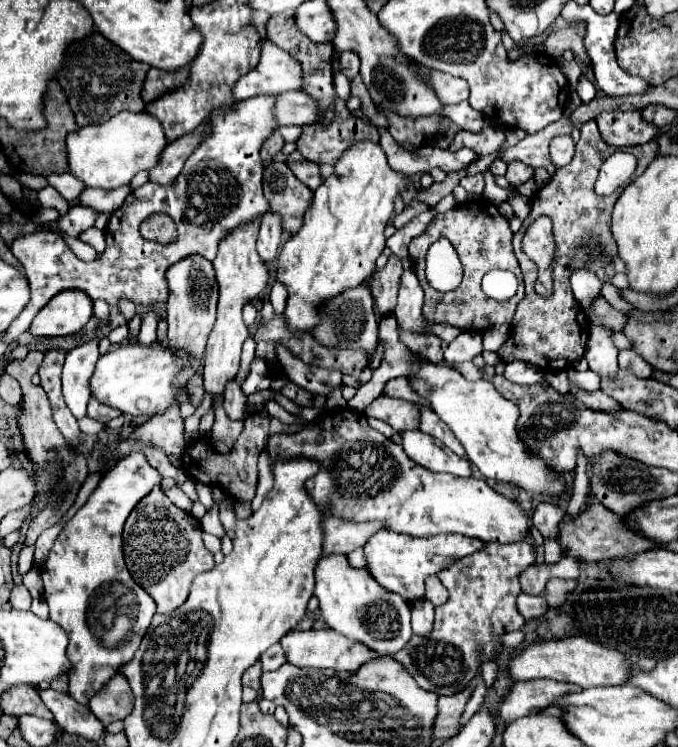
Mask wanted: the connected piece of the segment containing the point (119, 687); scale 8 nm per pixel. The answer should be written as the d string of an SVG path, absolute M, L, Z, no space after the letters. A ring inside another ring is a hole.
M114 675L112 681L108 681L108 685L90 699L88 707L90 711L94 709L94 715L104 725L126 719L134 707L134 695L128 681L120 675Z

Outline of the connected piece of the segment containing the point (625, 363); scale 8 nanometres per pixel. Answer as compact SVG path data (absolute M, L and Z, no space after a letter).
M632 349L630 351L622 351L618 361L620 361L620 367L630 369L634 375L638 375L642 379L652 379L654 377L654 369L650 367L650 363L642 355L634 353Z

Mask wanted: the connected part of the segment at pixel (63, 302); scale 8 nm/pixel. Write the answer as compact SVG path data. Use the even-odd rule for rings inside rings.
M62 291L62 293L58 293L58 297L54 297L54 301L50 301L34 317L28 331L36 337L66 337L66 335L78 333L88 323L90 317L92 317L92 301L90 301L90 297L86 297L86 293L82 293L82 291Z

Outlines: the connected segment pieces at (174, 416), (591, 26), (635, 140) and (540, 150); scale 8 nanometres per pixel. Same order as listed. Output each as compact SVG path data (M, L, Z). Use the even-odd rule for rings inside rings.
M172 405L162 415L154 415L144 423L136 425L136 429L118 445L118 459L130 455L130 451L138 451L142 447L160 447L168 455L180 457L186 447L184 439L184 419L178 405Z
M568 1L562 7L560 13L568 23L572 21L584 21L586 23L586 37L584 37L584 45L588 49L588 55L594 63L594 77L596 77L596 85L604 95L610 97L622 97L622 95L638 95L644 93L648 89L648 83L640 77L630 77L626 71L620 69L620 65L616 63L616 53L614 53L614 37L618 31L618 13L608 13L608 15L598 15L590 5L578 5L574 1Z
M614 111L596 117L602 139L612 147L632 147L648 143L656 137L658 127L642 121L640 111Z
M562 117L560 121L548 125L548 129L542 129L534 135L526 135L518 145L506 149L502 159L504 161L522 161L522 163L526 163L534 169L544 167L552 175L556 171L556 167L554 167L554 163L550 161L550 155L548 155L550 141L552 141L552 137L564 135L564 133L570 133L570 131L572 131L570 121L566 117Z

